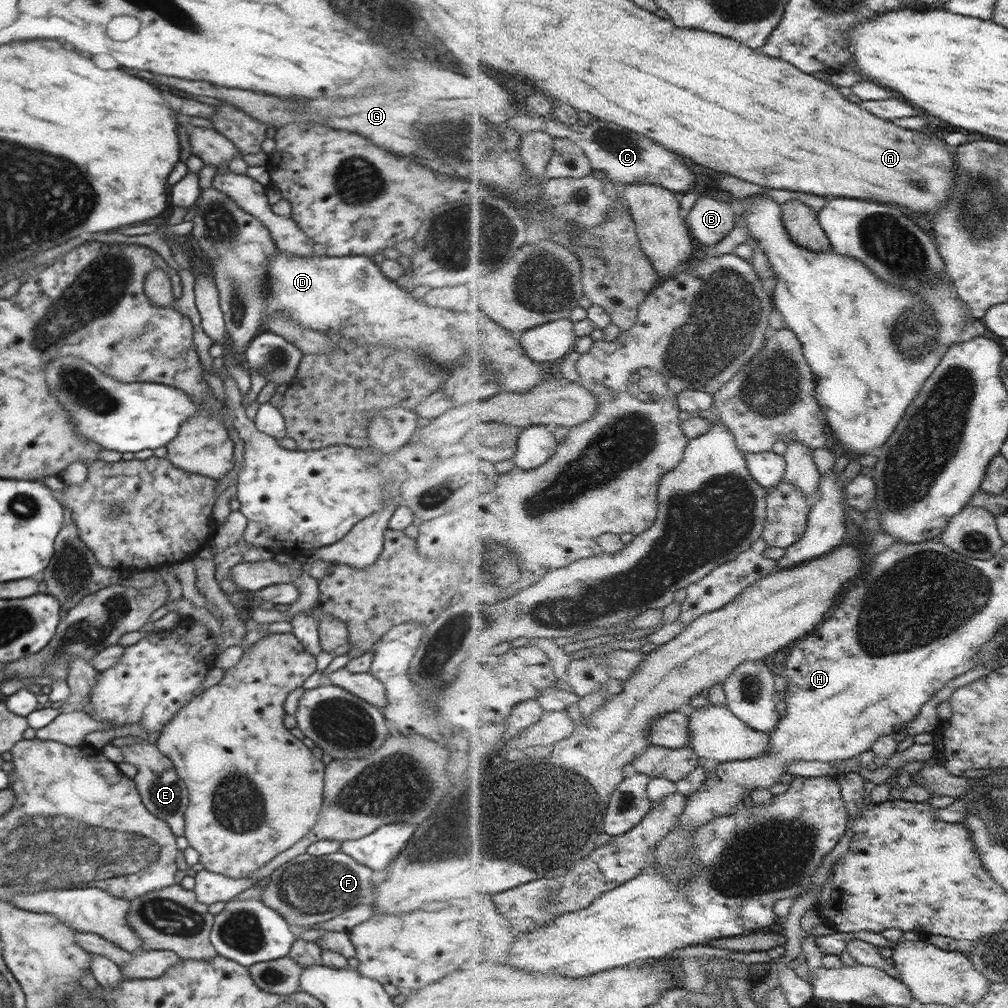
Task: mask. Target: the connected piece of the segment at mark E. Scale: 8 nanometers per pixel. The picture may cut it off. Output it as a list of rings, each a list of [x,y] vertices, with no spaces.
[[[149,739],[149,741],[151,741],[149,744],[148,742],[132,742],[130,746],[122,746],[124,763],[132,764],[137,768],[133,780],[144,806],[154,816],[165,820],[176,837],[182,836],[185,825],[183,814],[189,805],[186,784],[179,778],[174,764],[158,751],[153,739]]]

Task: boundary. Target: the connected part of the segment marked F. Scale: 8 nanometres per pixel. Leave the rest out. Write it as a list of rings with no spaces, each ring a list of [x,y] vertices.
[[[341,851],[322,857],[305,853],[282,864],[270,875],[270,882],[261,900],[277,910],[289,925],[308,929],[356,905],[370,903],[373,888],[373,882],[370,880],[372,871]]]

